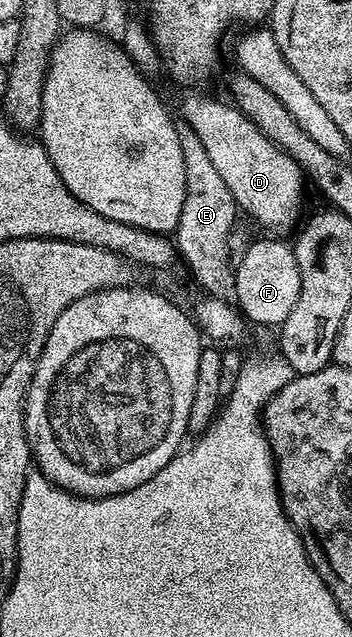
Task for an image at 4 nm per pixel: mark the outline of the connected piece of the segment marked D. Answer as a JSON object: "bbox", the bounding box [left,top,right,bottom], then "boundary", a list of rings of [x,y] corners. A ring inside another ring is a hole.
{"bbox":[181,93,305,235],"boundary":[[[191,93],[183,101],[181,117],[201,139],[210,162],[213,163],[214,168],[225,181],[225,187],[232,192],[238,208],[244,214],[245,212],[251,213],[252,219],[257,224],[264,225],[267,228],[264,230],[274,231],[279,235],[287,235],[283,234],[287,232],[290,234],[301,221],[299,212],[303,209],[303,181],[305,185],[303,168],[288,153],[284,153],[283,150],[277,148],[240,109],[235,108],[234,104],[226,104],[222,105],[219,101],[202,97],[199,93]]]}

